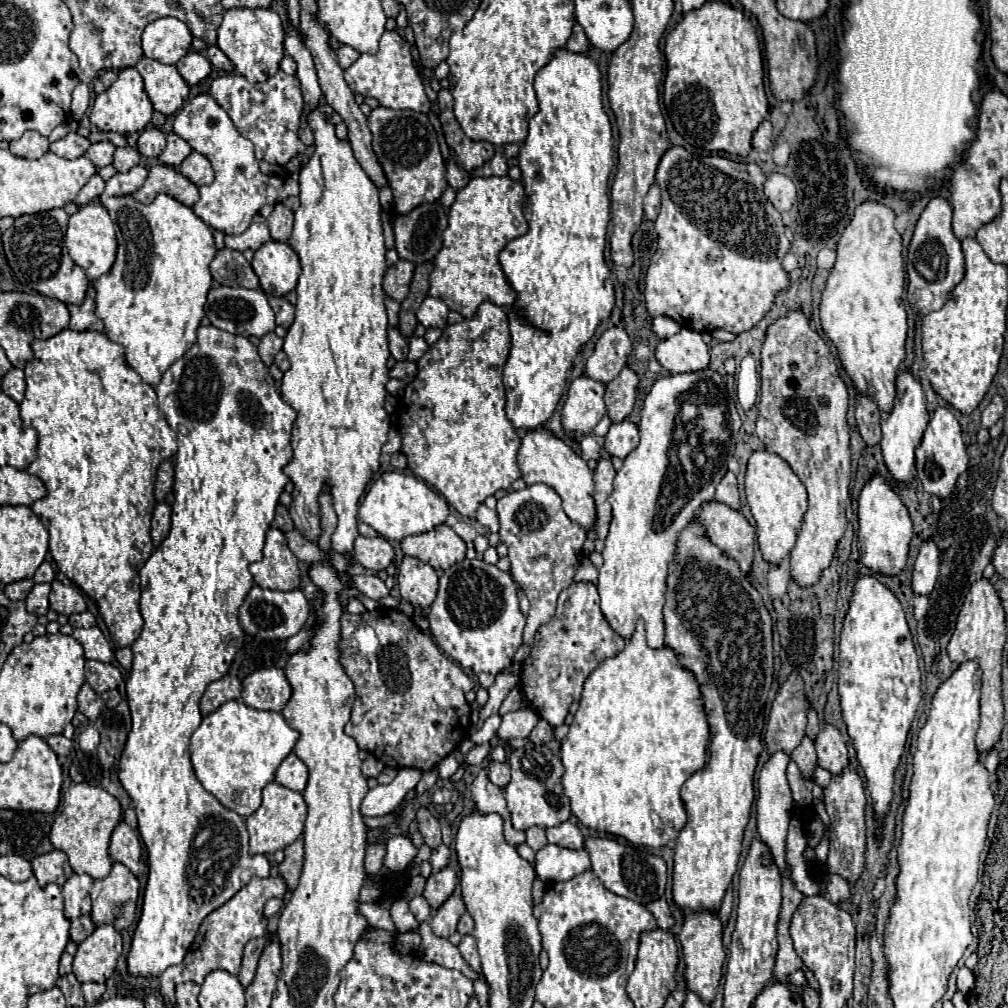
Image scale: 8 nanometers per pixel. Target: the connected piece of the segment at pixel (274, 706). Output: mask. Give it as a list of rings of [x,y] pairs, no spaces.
[[[261,668],[243,680],[241,698],[249,708],[281,712],[291,698],[291,686],[281,668]]]

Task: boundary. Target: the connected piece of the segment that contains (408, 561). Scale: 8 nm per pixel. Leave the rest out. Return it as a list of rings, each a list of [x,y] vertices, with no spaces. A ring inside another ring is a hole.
[[[413,556],[403,558],[397,574],[397,584],[401,596],[413,606],[421,606],[421,608],[429,608],[433,604],[439,588],[435,570]]]

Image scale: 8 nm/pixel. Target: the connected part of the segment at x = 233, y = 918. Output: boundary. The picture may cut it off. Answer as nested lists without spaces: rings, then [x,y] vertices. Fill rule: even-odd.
[[[253,876],[247,886],[243,886],[229,902],[225,902],[221,908],[213,910],[199,926],[199,932],[183,960],[183,964],[167,968],[161,974],[161,986],[159,992],[167,1002],[175,1002],[175,986],[179,982],[197,982],[201,984],[205,976],[213,970],[227,970],[229,974],[237,976],[241,968],[241,958],[243,958],[243,948],[251,938],[265,936],[267,928],[267,918],[263,916],[263,904],[269,898],[283,898],[287,892],[285,882],[281,876],[275,878],[257,878]]]

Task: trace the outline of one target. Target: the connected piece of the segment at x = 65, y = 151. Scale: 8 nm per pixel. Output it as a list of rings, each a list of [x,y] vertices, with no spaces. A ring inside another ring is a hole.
[[[69,132],[65,138],[53,142],[53,144],[49,146],[49,150],[51,150],[53,154],[57,154],[57,156],[75,160],[75,158],[79,158],[89,146],[91,146],[91,142],[89,142],[87,138],[75,134],[75,132]]]

